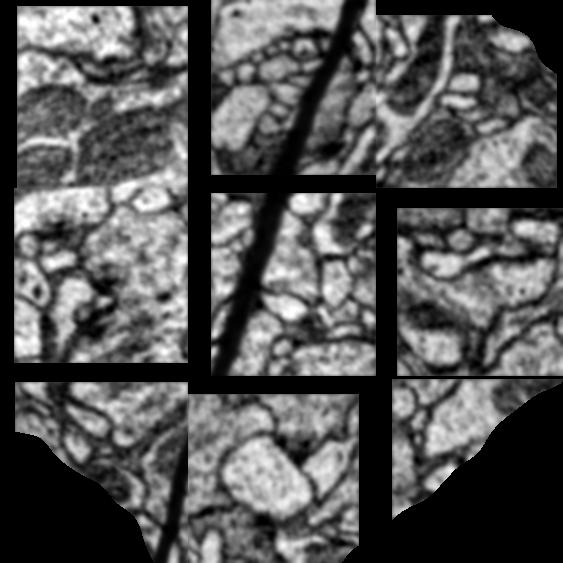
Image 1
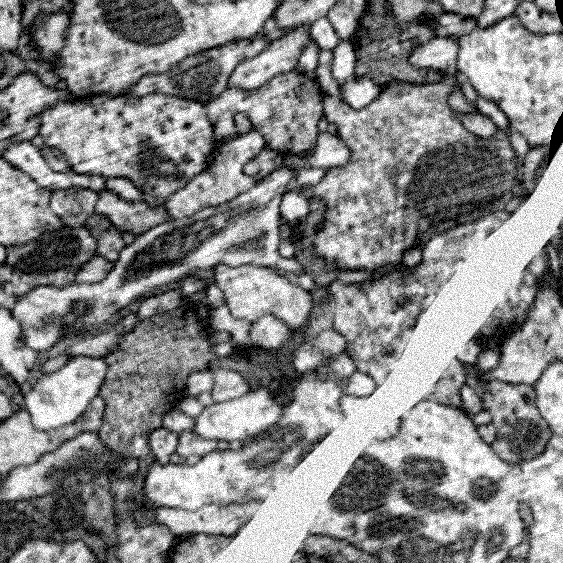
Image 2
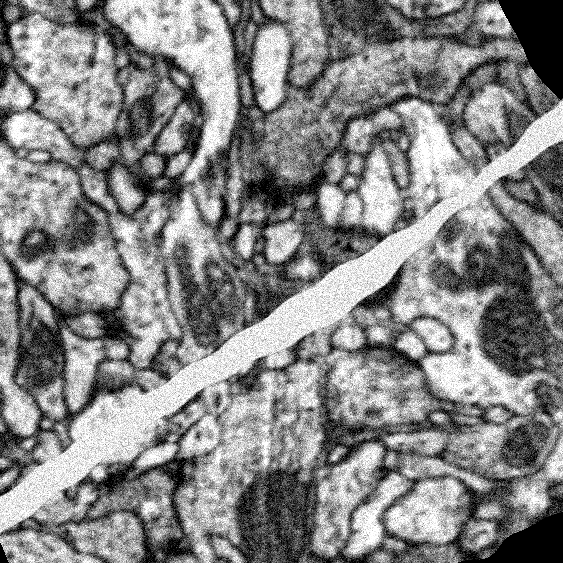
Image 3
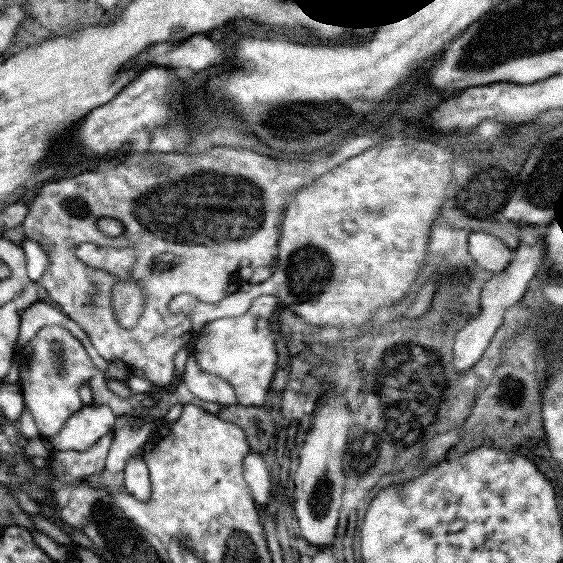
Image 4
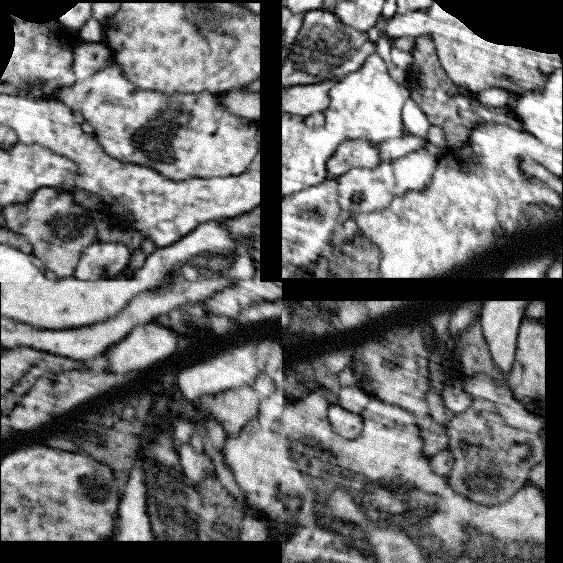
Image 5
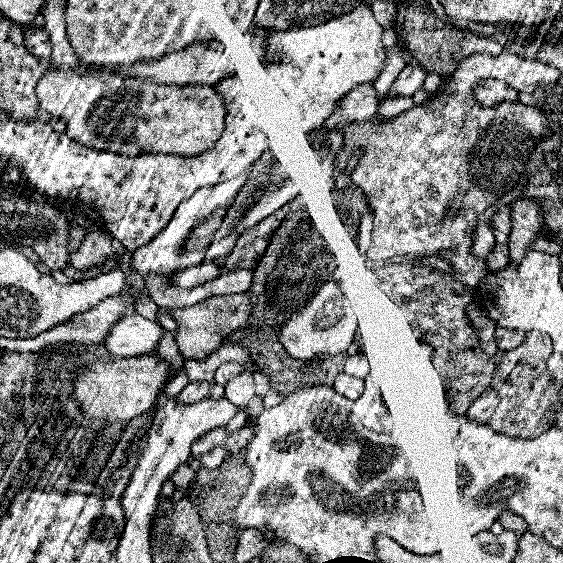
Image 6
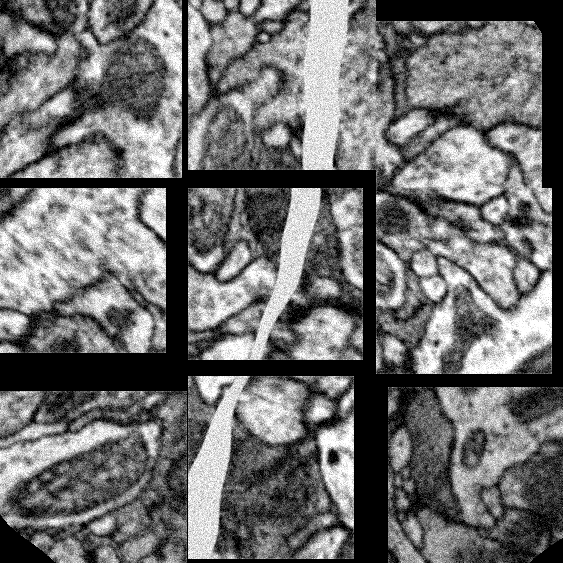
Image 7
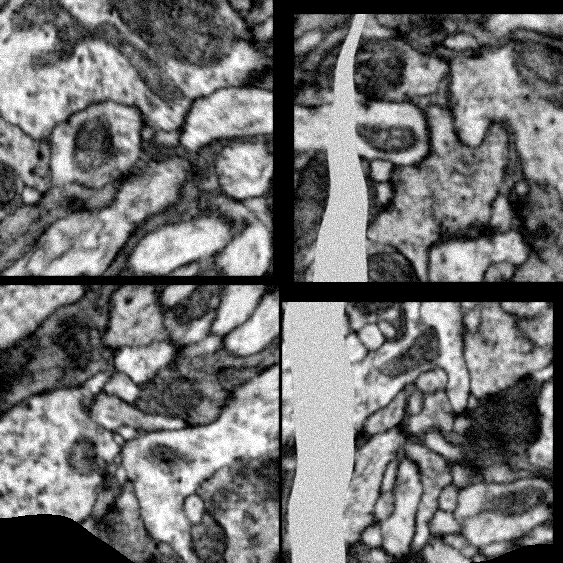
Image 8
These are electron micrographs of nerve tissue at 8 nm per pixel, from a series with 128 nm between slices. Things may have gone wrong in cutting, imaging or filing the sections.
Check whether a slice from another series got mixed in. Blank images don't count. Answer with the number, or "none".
4

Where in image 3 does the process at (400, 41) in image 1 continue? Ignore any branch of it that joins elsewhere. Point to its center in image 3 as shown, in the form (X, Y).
(183, 21)

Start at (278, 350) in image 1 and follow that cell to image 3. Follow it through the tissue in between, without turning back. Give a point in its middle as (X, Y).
(216, 395)

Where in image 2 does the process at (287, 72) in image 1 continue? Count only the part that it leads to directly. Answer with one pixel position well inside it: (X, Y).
(189, 442)

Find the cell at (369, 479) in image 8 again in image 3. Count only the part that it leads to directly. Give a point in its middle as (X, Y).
(499, 415)

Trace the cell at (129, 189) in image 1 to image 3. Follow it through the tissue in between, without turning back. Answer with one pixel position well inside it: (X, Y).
(436, 335)

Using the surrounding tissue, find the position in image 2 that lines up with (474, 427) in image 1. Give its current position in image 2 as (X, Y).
(200, 15)

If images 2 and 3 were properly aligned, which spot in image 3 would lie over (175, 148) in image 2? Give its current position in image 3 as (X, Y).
(84, 271)

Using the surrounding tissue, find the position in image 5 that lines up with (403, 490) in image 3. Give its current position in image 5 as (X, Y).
(500, 347)

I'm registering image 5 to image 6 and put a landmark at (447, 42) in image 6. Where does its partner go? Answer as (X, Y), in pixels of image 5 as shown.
(457, 109)

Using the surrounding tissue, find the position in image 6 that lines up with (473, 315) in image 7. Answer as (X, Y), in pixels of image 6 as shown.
(356, 429)

